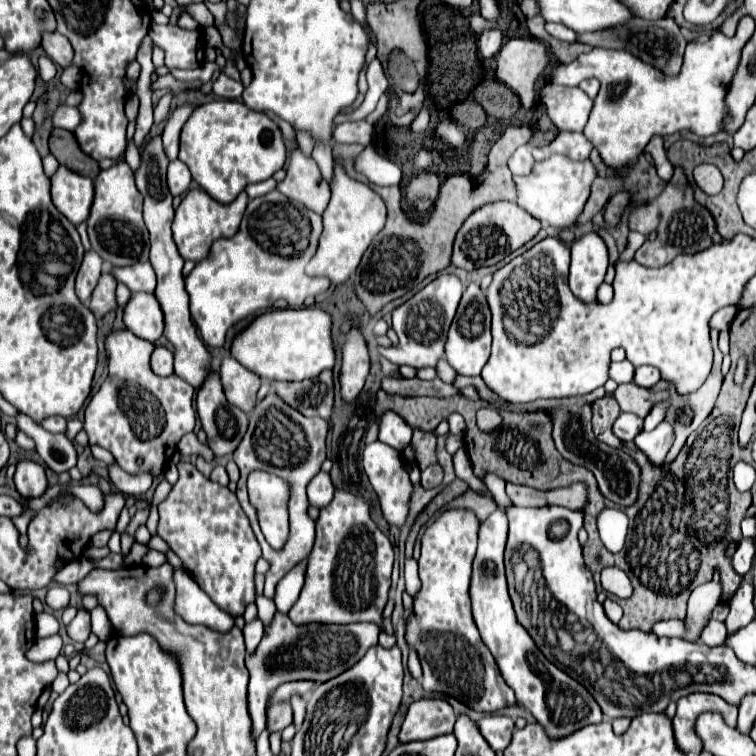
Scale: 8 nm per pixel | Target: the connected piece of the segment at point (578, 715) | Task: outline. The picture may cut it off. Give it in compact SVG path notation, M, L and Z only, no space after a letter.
M502 510L492 512L480 526L478 534L478 552L474 558L474 572L470 584L472 598L472 614L474 622L480 630L480 636L488 650L492 652L504 680L516 692L516 698L532 712L536 722L548 732L548 738L564 738L572 732L602 722L602 712L590 692L556 668L546 656L536 648L532 636L528 636L526 628L516 620L512 600L508 596L506 576L504 576L504 546L508 536L508 520Z

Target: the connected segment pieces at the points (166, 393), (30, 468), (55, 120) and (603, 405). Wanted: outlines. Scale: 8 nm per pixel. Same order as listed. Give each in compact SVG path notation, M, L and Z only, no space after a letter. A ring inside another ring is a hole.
M130 330L112 332L106 338L108 352L108 380L92 396L86 406L84 430L90 444L98 444L112 452L116 462L128 474L150 474L158 478L168 466L180 438L194 430L194 388L176 374L156 376L150 368L152 342L134 336ZM142 456L144 464L138 466L136 458Z
M24 460L16 466L16 474L14 474L14 482L16 482L16 490L24 500L32 500L32 498L40 498L46 488L46 474L44 468L36 462Z
M60 106L56 108L56 112L52 114L52 126L54 128L64 128L64 130L74 130L80 124L82 116L78 112L78 108L74 106Z
M600 398L592 404L594 416L592 416L592 426L594 434L600 442L606 442L608 446L620 446L620 440L612 432L612 424L616 416L620 414L620 408L614 398Z

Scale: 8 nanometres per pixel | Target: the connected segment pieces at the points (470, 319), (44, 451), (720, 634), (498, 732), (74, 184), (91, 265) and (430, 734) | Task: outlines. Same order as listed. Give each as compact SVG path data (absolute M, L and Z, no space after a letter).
M470 284L460 300L456 318L450 326L448 340L446 340L446 360L448 364L462 376L480 376L484 364L488 362L491 354L491 312L486 302L484 292L480 290L478 284Z
M24 414L16 416L18 430L30 436L36 444L36 452L44 460L44 464L56 474L70 470L76 466L76 450L74 444L64 434L50 434L34 422L24 422Z
M710 620L700 634L700 642L704 642L706 646L718 646L724 640L726 640L726 626L724 622L718 620Z
M486 716L482 720L476 722L476 726L480 728L484 740L490 744L490 748L494 748L494 752L504 750L510 740L512 740L512 732L514 732L514 720L508 716Z
M58 166L58 170L50 178L50 196L58 212L62 212L72 224L80 224L88 218L94 184L86 176Z
M86 252L84 256L84 262L78 270L78 276L76 276L76 296L86 304L92 296L92 290L96 288L98 284L98 278L102 276L102 260L96 252Z
M424 698L410 704L398 740L400 742L430 740L440 734L450 734L454 722L456 722L456 714L446 700Z

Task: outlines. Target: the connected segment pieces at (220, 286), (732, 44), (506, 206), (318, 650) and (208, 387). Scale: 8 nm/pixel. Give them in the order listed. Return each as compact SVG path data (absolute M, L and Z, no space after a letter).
M278 190L248 202L240 230L232 238L214 240L210 256L186 276L190 314L208 346L222 346L226 332L240 320L272 308L278 298L302 308L308 296L326 292L326 278L310 278L304 266L314 256L322 232L322 216L286 198Z
M740 18L734 38L724 38L718 30L708 42L688 42L684 66L676 76L666 76L656 66L640 62L624 50L594 48L578 56L570 64L560 64L552 72L552 82L562 86L578 86L586 78L598 78L602 90L598 92L584 136L598 150L602 162L618 172L618 168L636 164L640 152L654 134L674 134L690 130L696 136L712 136L720 132L720 124L728 114L724 104L726 88L738 68L740 52L754 34L754 20Z
M492 202L486 204L478 210L474 210L458 230L454 238L454 248L452 248L452 258L450 264L464 268L464 270L474 270L480 266L494 266L498 264L510 250L516 250L524 246L530 238L536 236L540 230L540 222L528 212L524 212L518 204L514 202Z
M276 614L274 622L266 630L258 650L248 654L246 668L250 672L248 684L248 704L254 724L254 736L258 736L266 726L266 700L280 684L290 680L314 680L326 682L334 676L340 676L344 670L352 668L370 646L378 644L380 628L376 624L346 624L346 626L328 626L328 624L308 624L296 626L288 616Z
M216 374L208 376L196 396L198 416L208 436L210 450L218 458L230 456L248 430L248 414L240 408L228 408L228 400Z

